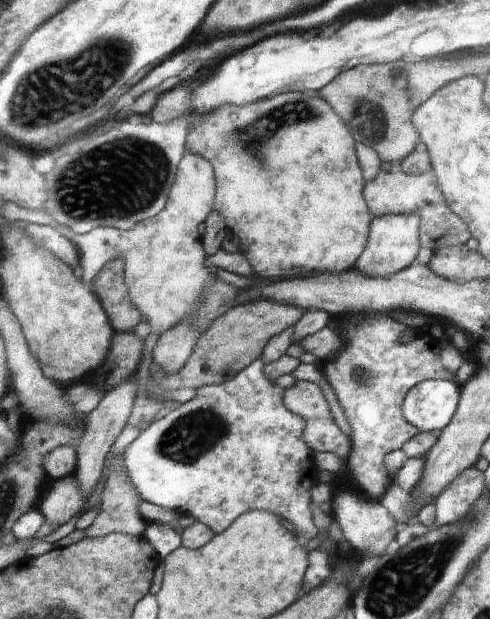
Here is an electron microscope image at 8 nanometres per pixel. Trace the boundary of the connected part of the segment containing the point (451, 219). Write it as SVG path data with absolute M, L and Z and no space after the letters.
M396 168L391 171L379 170L377 176L364 186L364 198L377 216L419 214L421 246L430 248L433 253L453 246L465 246L471 238L468 225L448 206L433 170L420 175L405 174Z

